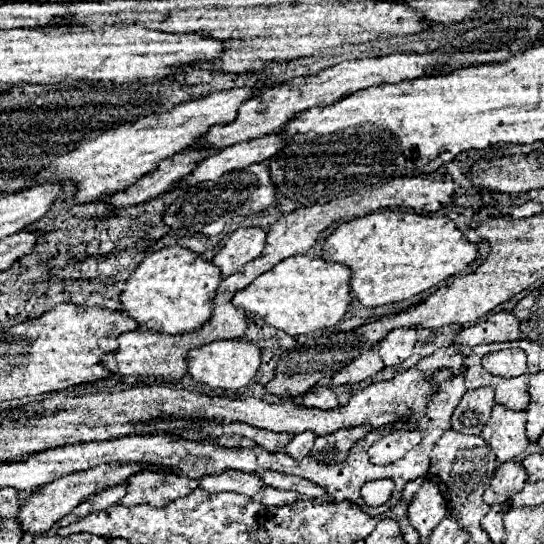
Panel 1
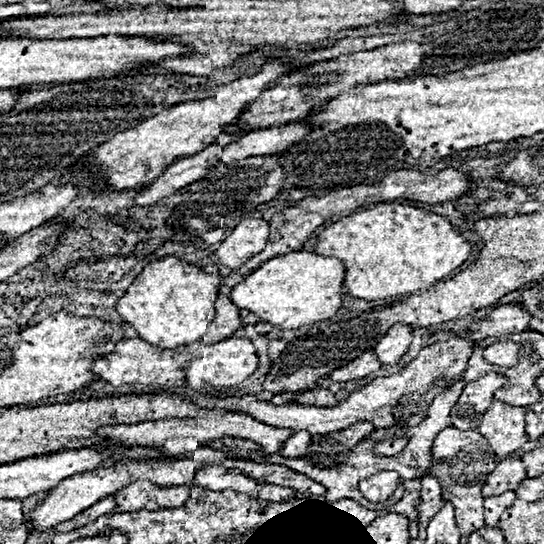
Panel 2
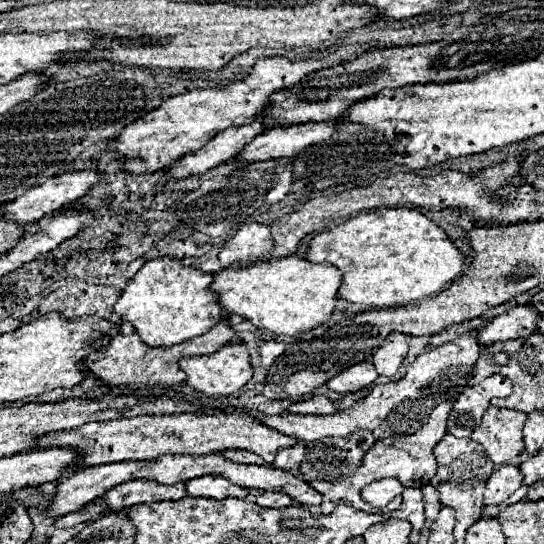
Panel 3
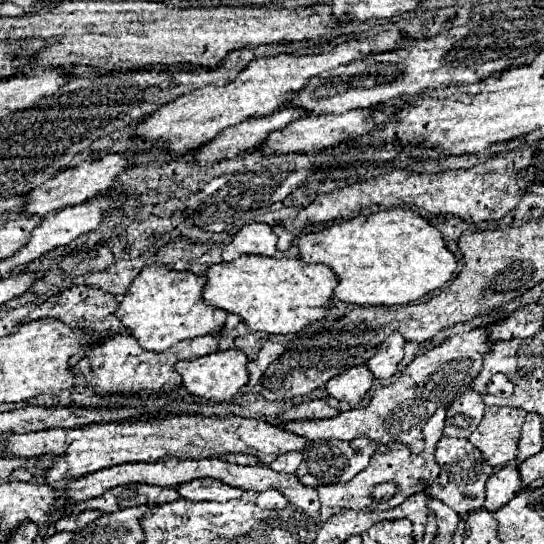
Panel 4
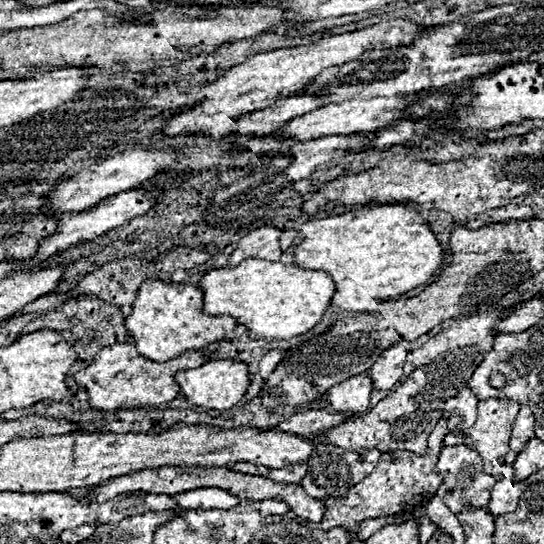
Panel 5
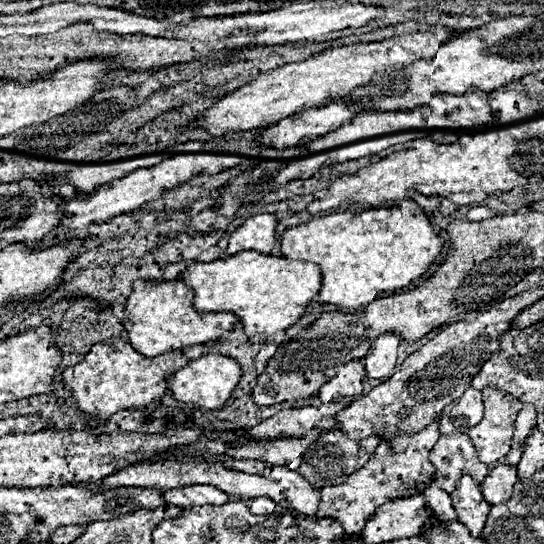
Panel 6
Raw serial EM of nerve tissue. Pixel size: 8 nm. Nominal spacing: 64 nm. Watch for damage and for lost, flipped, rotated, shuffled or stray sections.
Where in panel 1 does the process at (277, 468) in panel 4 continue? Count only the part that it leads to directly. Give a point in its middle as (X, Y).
(301, 447)

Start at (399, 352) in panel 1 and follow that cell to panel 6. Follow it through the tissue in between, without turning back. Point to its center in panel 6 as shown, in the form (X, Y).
(380, 363)

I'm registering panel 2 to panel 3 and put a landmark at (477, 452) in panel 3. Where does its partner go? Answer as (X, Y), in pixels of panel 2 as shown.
(477, 446)

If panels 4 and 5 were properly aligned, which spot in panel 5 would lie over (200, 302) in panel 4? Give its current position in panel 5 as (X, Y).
(204, 308)

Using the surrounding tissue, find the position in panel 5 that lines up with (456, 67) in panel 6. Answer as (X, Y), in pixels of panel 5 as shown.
(450, 56)

